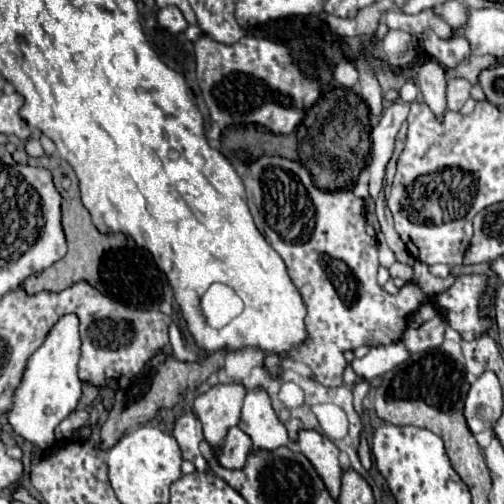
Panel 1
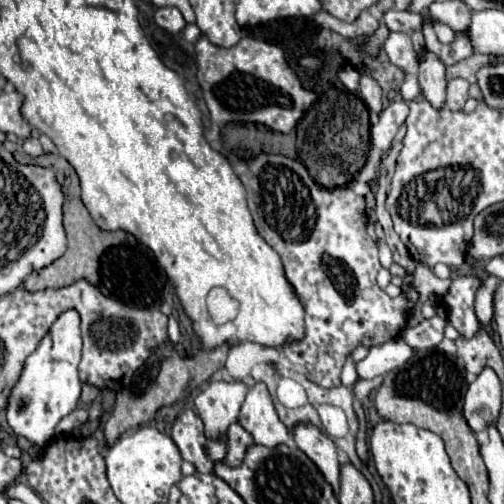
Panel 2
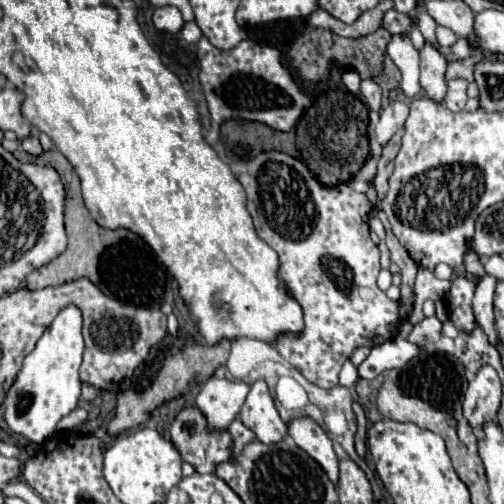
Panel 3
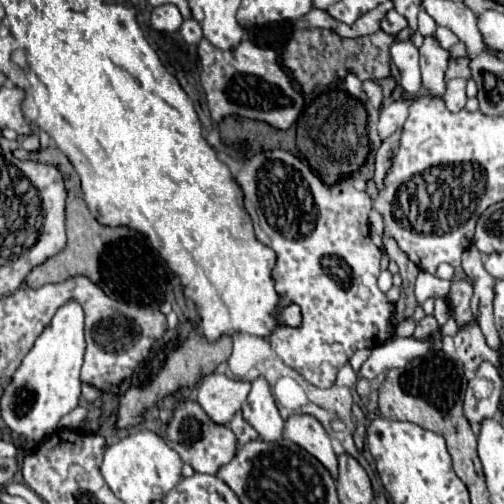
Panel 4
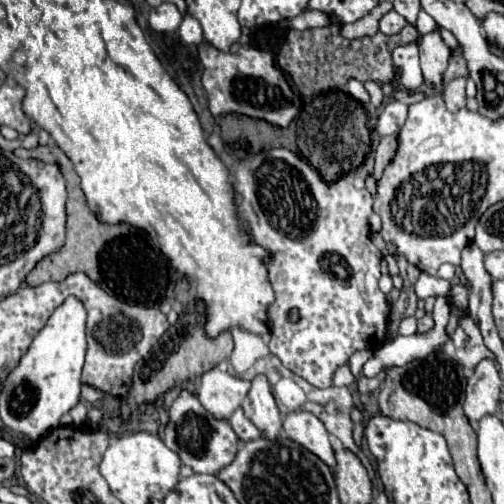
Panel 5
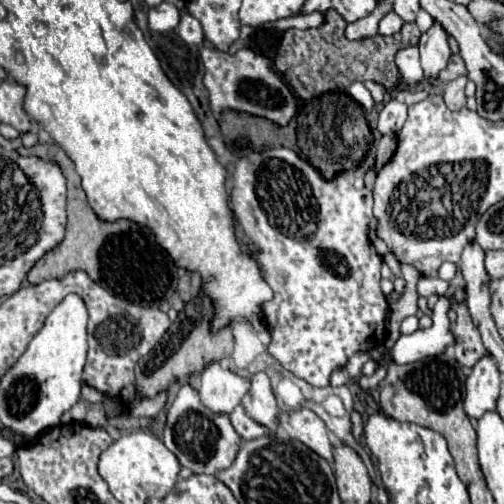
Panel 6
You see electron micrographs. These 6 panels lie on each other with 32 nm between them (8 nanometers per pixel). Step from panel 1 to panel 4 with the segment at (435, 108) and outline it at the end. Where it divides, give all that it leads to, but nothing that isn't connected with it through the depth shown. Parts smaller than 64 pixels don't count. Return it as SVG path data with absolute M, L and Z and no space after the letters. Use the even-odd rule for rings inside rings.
M426 38L420 48L420 70L422 86L432 94L442 98L446 92L444 72L448 66L448 52L438 44L436 38Z

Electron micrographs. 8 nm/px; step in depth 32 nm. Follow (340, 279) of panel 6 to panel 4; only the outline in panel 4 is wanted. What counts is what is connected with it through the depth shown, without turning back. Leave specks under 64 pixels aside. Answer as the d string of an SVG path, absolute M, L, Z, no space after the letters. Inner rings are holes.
M268 150L250 158L244 170L236 176L236 182L244 190L244 206L252 218L256 238L270 246L278 254L274 268L276 290L282 296L282 306L296 302L302 308L302 326L282 326L272 334L274 352L310 384L318 388L330 388L336 382L338 370L360 348L374 348L394 336L394 312L386 294L380 292L376 278L380 274L380 248L370 240L368 216L372 200L366 192L354 190L350 180L340 180L334 186L326 186L304 160L292 156L286 150Z

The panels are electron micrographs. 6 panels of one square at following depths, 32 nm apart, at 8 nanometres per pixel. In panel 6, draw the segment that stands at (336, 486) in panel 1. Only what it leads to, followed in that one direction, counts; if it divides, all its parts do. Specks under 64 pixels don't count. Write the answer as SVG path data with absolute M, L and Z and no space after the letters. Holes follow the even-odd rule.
M298 408L290 412L280 414L280 426L286 430L286 434L302 444L306 444L312 452L328 460L330 464L334 462L332 458L332 446L328 440L328 430L324 422L308 408Z

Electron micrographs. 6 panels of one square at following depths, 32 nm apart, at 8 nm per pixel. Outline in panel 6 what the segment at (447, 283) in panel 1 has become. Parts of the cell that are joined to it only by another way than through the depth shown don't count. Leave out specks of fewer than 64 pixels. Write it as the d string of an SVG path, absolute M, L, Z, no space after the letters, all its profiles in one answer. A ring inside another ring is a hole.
M422 276L422 278L418 280L418 294L424 296L424 298L428 298L428 296L432 296L432 294L442 296L446 290L448 290L448 284L438 284L438 278Z

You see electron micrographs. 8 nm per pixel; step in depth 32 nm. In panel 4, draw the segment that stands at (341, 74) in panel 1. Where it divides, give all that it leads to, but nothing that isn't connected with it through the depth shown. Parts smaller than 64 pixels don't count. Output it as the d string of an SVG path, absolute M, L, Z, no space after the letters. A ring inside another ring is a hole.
M346 74L344 78L344 84L348 88L348 92L352 92L352 96L364 100L364 92L362 92L362 82L356 78L356 74Z

